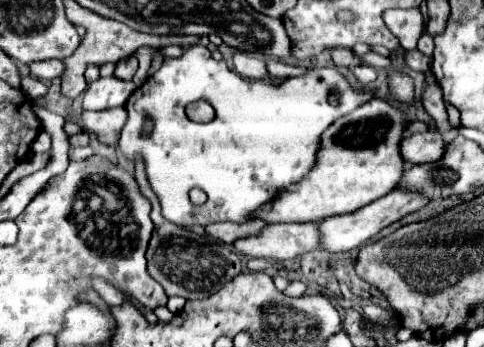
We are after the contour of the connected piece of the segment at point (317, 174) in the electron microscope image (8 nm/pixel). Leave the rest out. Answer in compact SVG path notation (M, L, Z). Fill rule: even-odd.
M372 98L370 102L364 102L354 112L338 118L336 122L332 122L324 130L324 134L320 138L318 152L316 152L316 162L314 162L312 170L308 172L308 176L294 182L290 188L282 190L274 200L260 206L252 214L252 218L254 220L264 220L266 224L276 224L276 222L320 222L328 216L354 212L354 210L378 200L380 196L394 190L396 184L400 182L402 156L398 152L398 144L404 136L406 136L404 116L400 112L396 112L386 100Z

